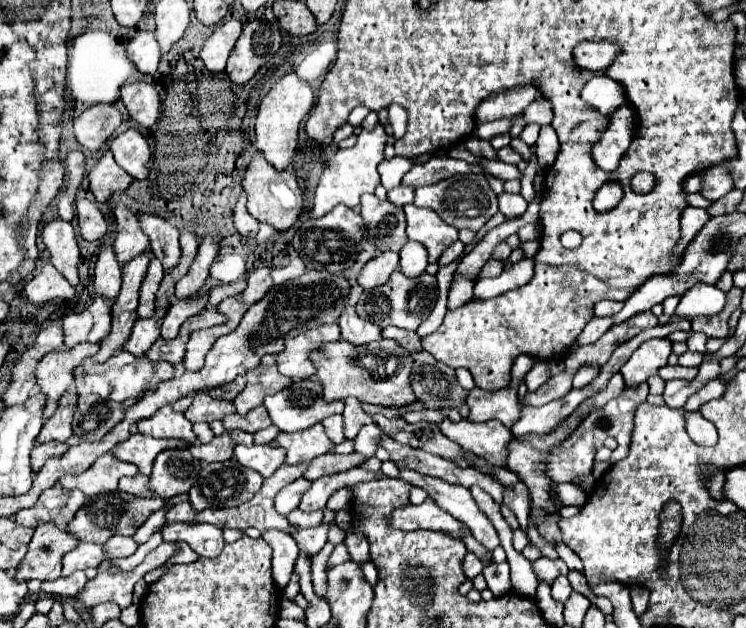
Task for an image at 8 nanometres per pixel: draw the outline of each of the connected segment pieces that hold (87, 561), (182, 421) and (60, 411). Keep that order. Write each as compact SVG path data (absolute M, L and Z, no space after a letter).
M79 543L73 551L69 551L63 557L63 573L61 577L69 577L77 569L87 569L87 567L97 567L105 559L103 547L93 545L93 543Z
M163 407L153 417L137 423L137 429L143 435L163 437L163 439L181 439L185 443L195 443L195 433L191 427L193 427L191 421L185 419L183 413L173 411L171 407Z
M65 391L65 395L59 399L59 407L53 417L49 417L37 437L39 443L49 443L49 441L69 441L73 435L71 431L71 421L73 413L77 409L77 393L75 391Z

